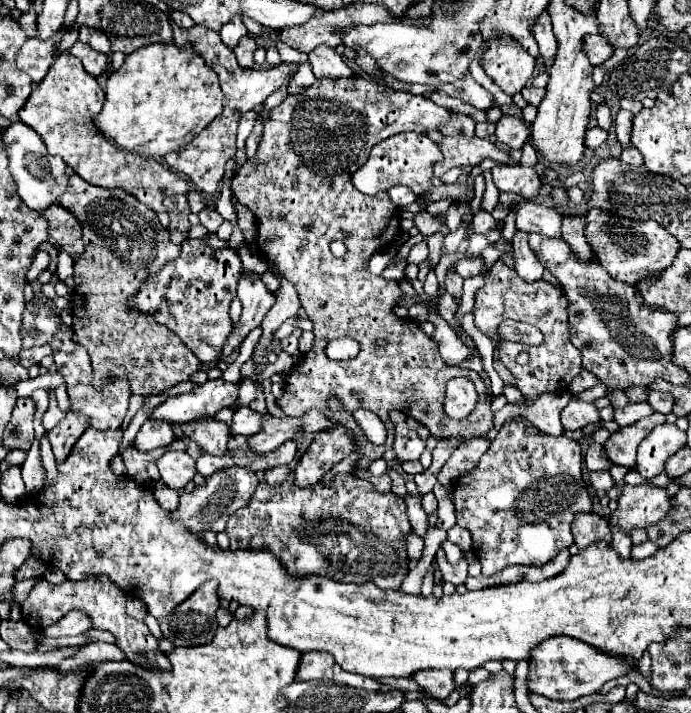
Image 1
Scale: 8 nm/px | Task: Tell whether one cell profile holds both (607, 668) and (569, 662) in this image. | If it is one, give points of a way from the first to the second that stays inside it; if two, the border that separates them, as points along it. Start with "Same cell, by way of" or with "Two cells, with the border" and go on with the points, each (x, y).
Same cell, by way of (588, 659)

